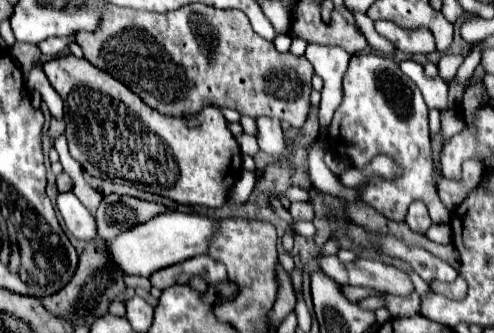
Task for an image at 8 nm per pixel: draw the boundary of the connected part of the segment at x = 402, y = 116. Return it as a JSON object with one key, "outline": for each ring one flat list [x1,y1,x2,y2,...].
{"outline":[[356,54,356,56,352,56,350,58,350,64,348,64,348,70,346,70,346,76,344,76,344,100,342,100,342,104,338,106,338,110,336,110,336,114,334,114,334,120,332,122,336,122,338,120,338,126,334,126,334,124,330,124,330,128,328,128,328,136,330,136,330,148,334,148,334,152,336,154,340,154,340,156,346,156,346,158,350,158,350,162,356,166,356,168,364,168,364,164,368,164,370,160,372,160,372,156,376,156,376,154,388,154,388,156,392,156,400,166,402,166,402,176,400,178,396,178,396,180,392,180,392,182,388,182,388,180,380,180,380,178,376,178,376,180,372,180,372,182,368,182,364,188,360,188,360,194,362,194,362,200,366,202,366,204,370,204,372,208,376,208,380,214,384,214,388,220,394,220,394,222,404,222,404,216,406,216,406,210,408,210,408,206,410,206,410,202,414,202,414,200,424,200,426,202,426,206,430,213,433,213,433,217,440,216,440,223,435,224,449,224,451,220,451,212,442,204,437,189,432,186,432,156,430,156,430,130,428,130,428,108,426,108,426,104,424,104,424,98,422,98,422,94,420,94,420,90,418,90,418,86,408,78,408,76,404,76,402,72,400,72,400,68,398,68,398,64,392,60,392,58,388,58,388,56,382,56,382,54]]}

